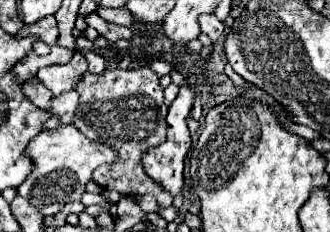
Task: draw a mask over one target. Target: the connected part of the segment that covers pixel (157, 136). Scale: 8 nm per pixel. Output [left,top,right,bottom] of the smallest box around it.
[73,69,173,207]

